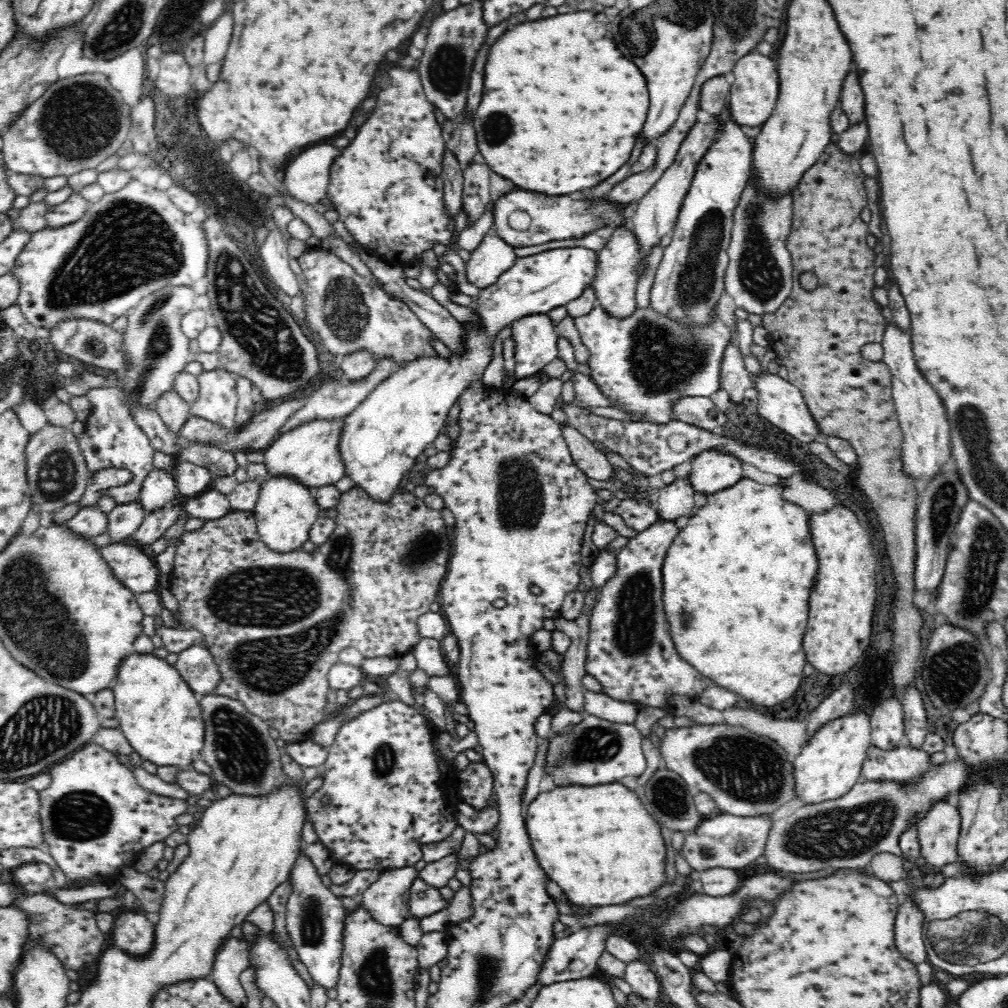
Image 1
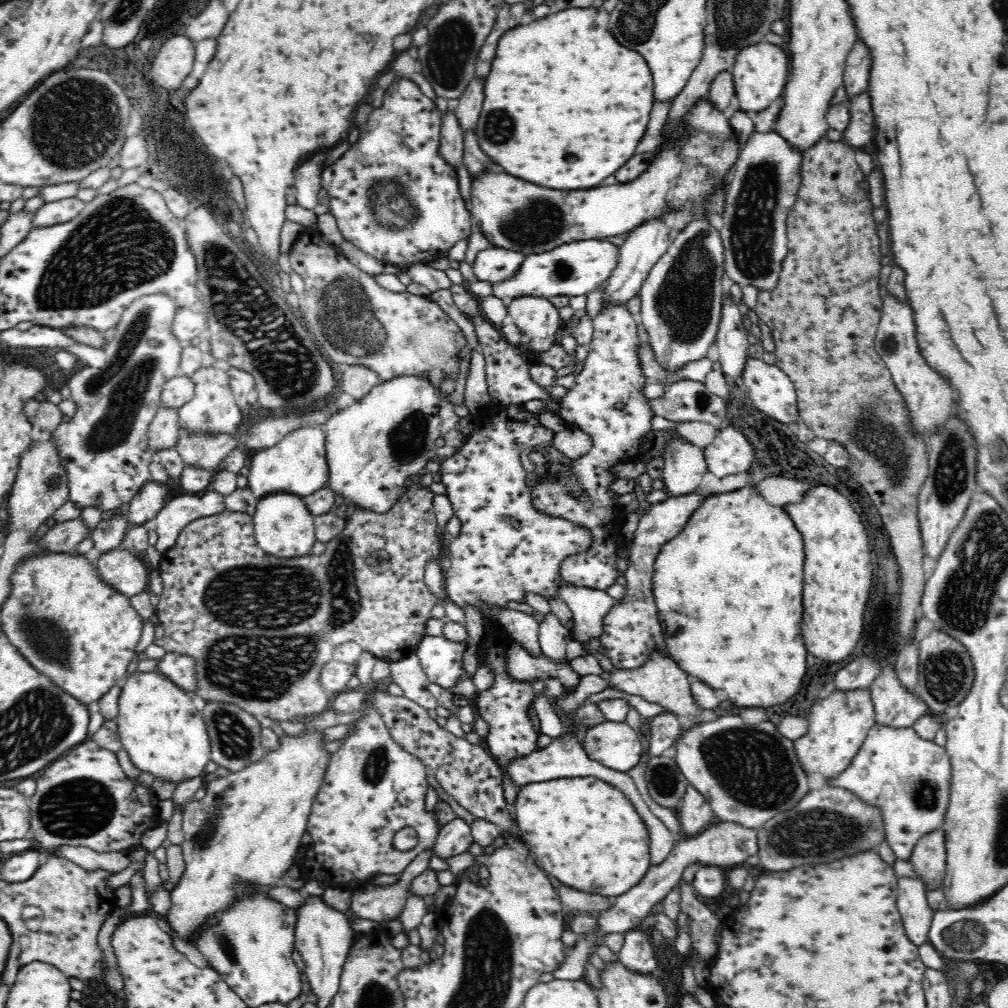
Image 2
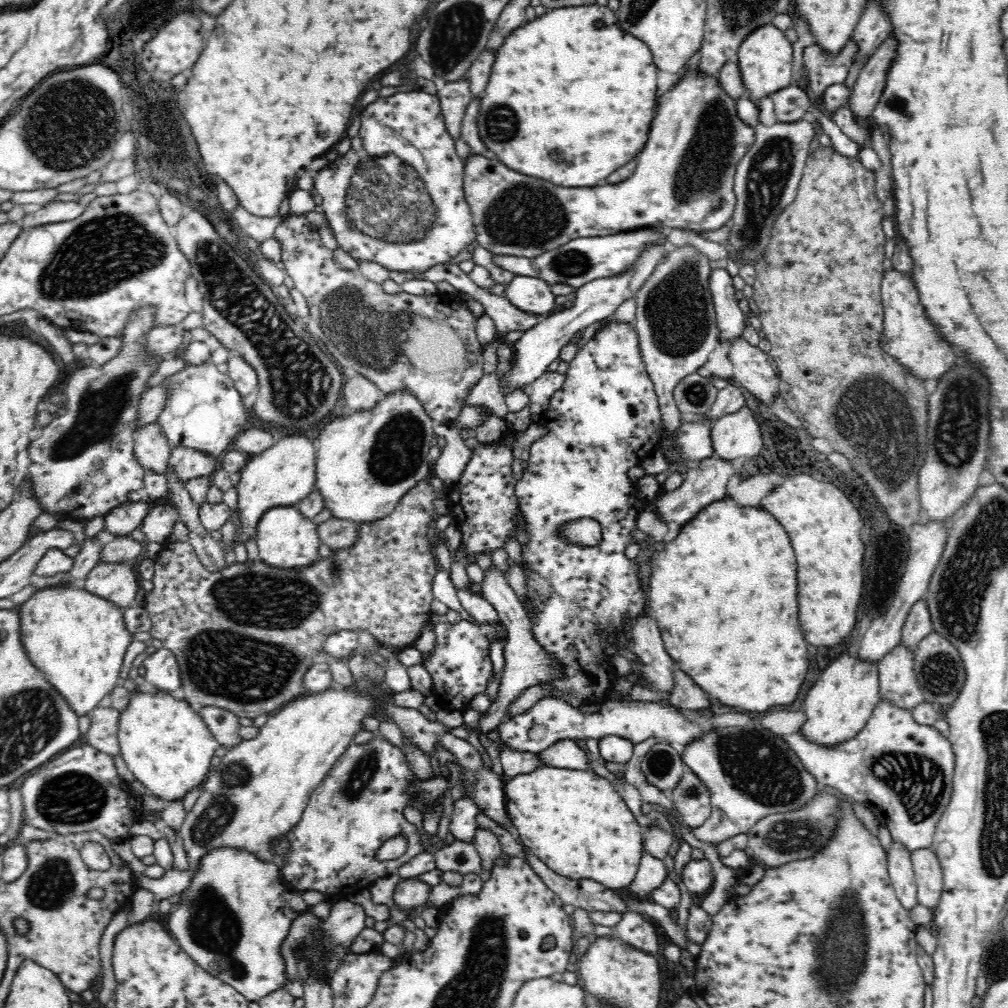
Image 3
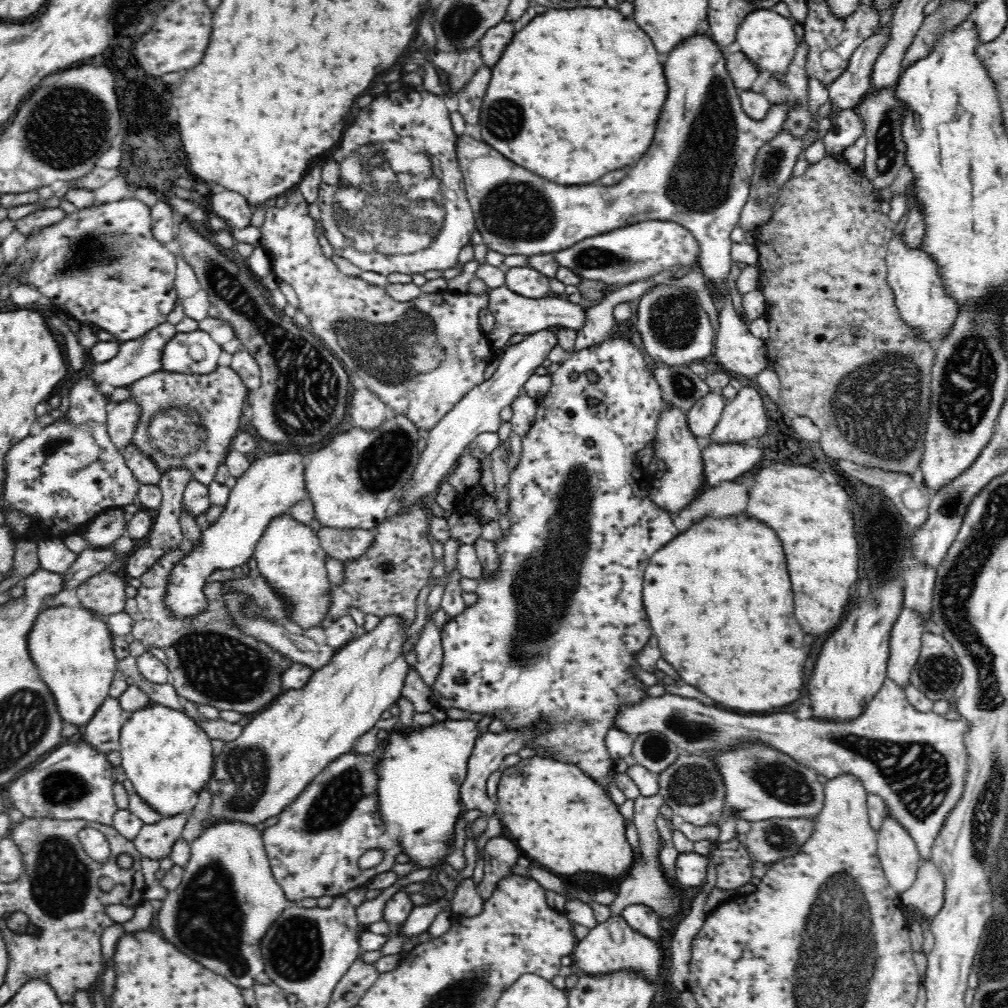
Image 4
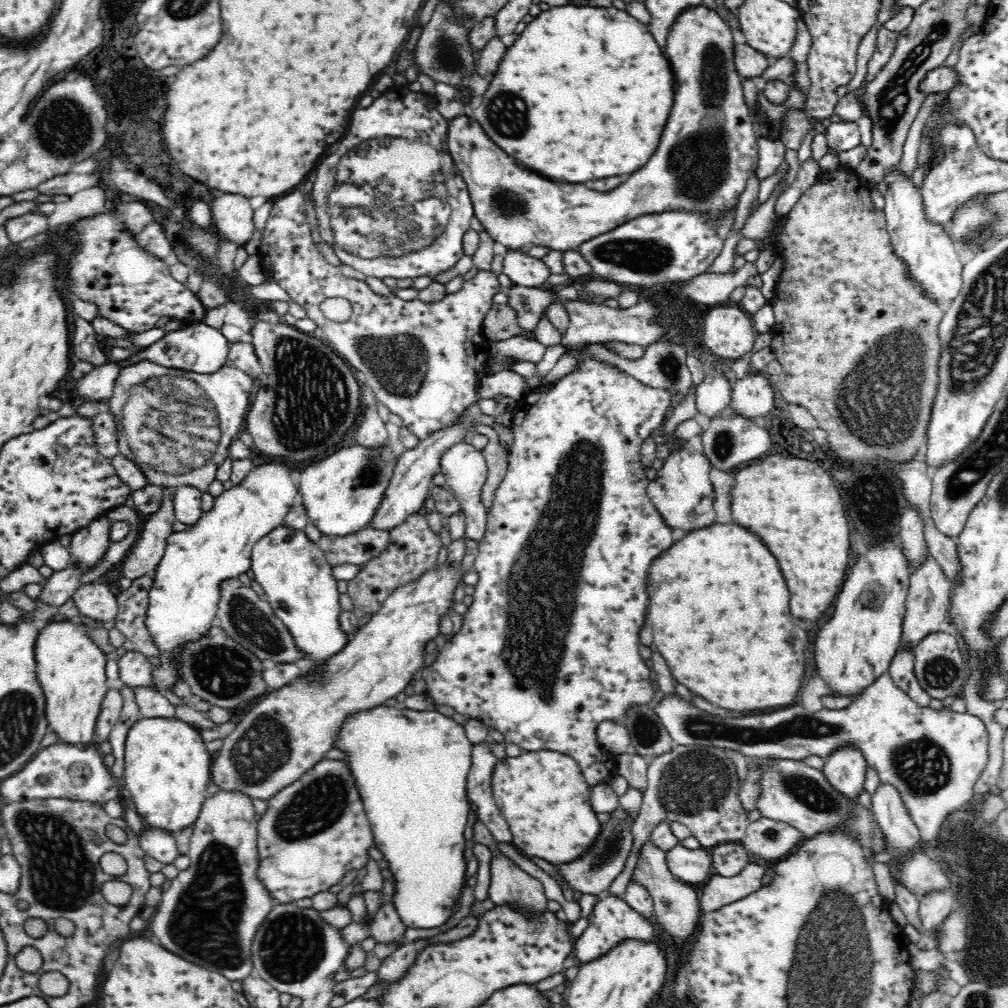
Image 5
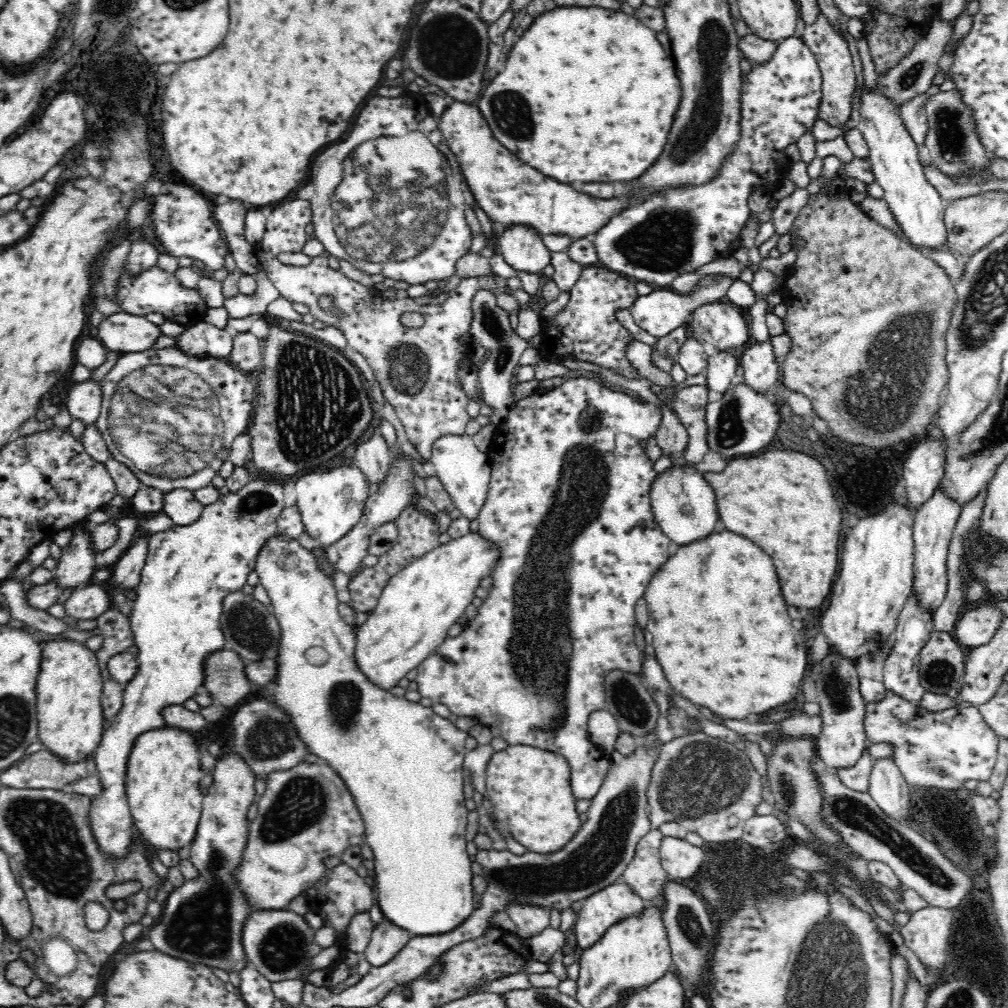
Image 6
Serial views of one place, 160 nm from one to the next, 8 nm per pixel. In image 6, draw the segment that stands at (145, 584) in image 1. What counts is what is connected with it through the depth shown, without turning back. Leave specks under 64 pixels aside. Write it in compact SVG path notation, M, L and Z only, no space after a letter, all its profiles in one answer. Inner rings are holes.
M96 583L82 589L74 589L64 602L64 607L70 621L94 620L110 609L112 601L110 589Z

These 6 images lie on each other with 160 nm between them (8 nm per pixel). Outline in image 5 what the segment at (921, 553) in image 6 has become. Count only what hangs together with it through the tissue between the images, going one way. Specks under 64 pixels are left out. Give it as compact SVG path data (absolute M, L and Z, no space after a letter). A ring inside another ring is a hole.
M928 554L925 563L915 571L911 572L909 578L909 589L905 602L905 614L902 620L902 635L900 636L900 649L914 652L915 646L928 634L942 630L942 624L946 620L948 612L948 600L950 600L952 582L942 572L934 557Z

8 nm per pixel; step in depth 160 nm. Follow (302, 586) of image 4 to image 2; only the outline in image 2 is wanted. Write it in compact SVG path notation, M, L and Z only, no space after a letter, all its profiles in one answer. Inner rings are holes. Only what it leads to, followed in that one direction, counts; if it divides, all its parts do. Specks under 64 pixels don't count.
M272 492L258 499L253 515L254 534L258 546L270 555L282 558L306 556L316 542L315 517L302 496L289 492Z

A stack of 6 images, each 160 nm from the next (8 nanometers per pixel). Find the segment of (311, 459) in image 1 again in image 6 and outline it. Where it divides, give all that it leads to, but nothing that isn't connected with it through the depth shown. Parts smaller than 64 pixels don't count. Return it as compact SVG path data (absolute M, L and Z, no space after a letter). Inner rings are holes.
M271 477L252 479L238 492L229 492L218 497L216 502L203 505L203 512L196 523L188 526L175 525L170 530L156 532L149 538L148 558L141 572L140 584L135 587L137 597L130 614L133 642L138 648L136 676L125 685L123 705L116 713L108 730L94 751L94 764L98 768L103 792L91 800L89 822L101 850L110 859L124 857L132 840L132 815L126 794L126 766L136 736L142 732L162 728L166 721L162 710L170 704L180 704L201 691L204 682L203 661L216 650L224 648L225 638L220 631L222 602L230 592L241 590L247 584L250 572L254 571L256 556L266 540L277 534L277 519L285 506L284 484Z

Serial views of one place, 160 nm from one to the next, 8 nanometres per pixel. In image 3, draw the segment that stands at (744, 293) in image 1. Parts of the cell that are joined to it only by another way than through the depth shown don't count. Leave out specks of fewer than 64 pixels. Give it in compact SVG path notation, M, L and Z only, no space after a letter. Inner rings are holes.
M802 119L793 123L778 122L769 127L759 122L754 127L754 144L736 164L736 206L730 216L727 238L734 252L729 257L738 268L744 265L753 265L755 268L767 253L777 216L796 198L814 134L816 131L812 123Z

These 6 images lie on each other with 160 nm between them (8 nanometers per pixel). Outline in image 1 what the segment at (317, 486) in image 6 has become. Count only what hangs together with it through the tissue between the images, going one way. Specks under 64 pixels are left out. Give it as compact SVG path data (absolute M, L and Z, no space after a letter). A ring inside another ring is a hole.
M576 246L571 248L549 249L534 255L517 258L516 262L500 275L494 284L480 290L474 298L472 309L476 318L460 324L460 350L450 350L449 357L420 356L401 365L390 378L382 381L364 402L356 408L344 424L341 432L340 453L347 475L361 486L374 500L388 502L400 489L400 480L406 472L415 473L421 466L426 446L434 443L440 430L445 426L450 410L459 402L460 396L468 388L482 384L484 371L491 363L493 344L499 334L508 331L511 324L524 315L547 314L553 308L564 306L576 300L591 284L596 276L597 252Z

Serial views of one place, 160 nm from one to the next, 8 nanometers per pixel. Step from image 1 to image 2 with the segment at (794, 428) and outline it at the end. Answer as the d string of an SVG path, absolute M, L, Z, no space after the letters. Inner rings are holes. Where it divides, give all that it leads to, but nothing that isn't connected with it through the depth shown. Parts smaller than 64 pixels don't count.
M748 357L742 379L752 403L764 415L784 424L800 423L794 384L780 368Z

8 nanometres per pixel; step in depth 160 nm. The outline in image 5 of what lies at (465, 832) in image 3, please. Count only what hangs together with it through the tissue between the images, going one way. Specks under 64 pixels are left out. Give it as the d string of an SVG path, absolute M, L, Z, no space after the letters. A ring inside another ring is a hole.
M886 673L879 676L860 696L856 697L846 708L830 709L822 707L816 712L808 713L802 706L792 706L762 716L746 718L722 718L692 706L676 692L666 693L664 697L652 704L652 711L658 715L662 725L673 738L675 745L712 746L726 752L740 752L752 758L778 758L803 761L809 756L819 756L826 760L834 751L854 747L862 753L866 766L873 769L880 784L894 786L904 800L904 808L920 833L921 842L938 840L942 822L948 814L968 806L974 801L974 784L984 770L988 759L988 731L980 717L968 712L958 713L950 708L934 710L917 705ZM488 737L471 746L471 767L467 776L466 794L469 802L476 805L476 820L489 828L496 841L512 843L513 834L507 820L501 815L491 787L492 773L499 761L492 752L492 743L496 742Z

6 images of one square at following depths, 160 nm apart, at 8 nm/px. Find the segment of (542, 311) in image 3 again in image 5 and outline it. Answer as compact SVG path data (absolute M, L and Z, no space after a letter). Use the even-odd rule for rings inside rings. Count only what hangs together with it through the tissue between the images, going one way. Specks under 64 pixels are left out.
M507 251L501 258L503 273L512 284L528 288L540 288L551 272L542 259L530 257L520 251Z

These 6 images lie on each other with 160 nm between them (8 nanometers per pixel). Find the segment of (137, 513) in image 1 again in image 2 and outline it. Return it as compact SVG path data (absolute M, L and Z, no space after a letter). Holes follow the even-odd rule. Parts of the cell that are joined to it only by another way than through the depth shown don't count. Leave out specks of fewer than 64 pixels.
M122 514L103 519L91 532L96 550L104 553L120 548L129 525L128 516Z

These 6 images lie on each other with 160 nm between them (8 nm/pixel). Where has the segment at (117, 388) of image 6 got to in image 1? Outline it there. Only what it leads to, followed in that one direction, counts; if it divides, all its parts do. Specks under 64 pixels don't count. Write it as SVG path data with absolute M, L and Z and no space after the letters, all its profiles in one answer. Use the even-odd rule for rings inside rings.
M224 369L202 371L198 376L200 396L190 404L190 415L235 430L238 408L236 376Z

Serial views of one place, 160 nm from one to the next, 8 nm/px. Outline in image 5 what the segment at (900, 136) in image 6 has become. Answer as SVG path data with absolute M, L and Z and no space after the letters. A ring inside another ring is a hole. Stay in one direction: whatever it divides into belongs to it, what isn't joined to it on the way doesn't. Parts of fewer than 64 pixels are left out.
M898 168L885 176L883 181L889 184L889 189L883 194L886 197L883 211L892 251L906 265L906 277L918 283L922 295L936 301L945 309L946 303L956 300L963 283L963 266L958 259L956 248L952 245L952 239L944 231L943 225L932 225L926 221L920 189L915 188L910 180L906 181Z

